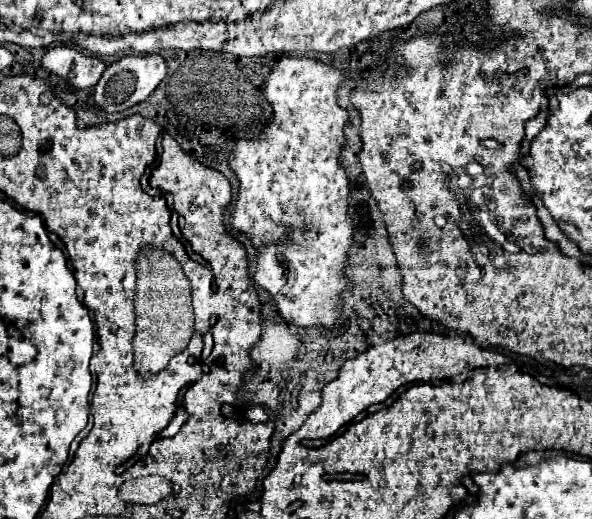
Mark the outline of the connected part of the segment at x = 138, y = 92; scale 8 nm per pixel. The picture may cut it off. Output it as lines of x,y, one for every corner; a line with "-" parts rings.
152,54
152,56
124,56
116,62
112,62
100,82
94,86
94,100
96,106
100,106
106,112
122,112
142,100
146,100
156,86
166,78
168,74
168,66
166,60
160,54

